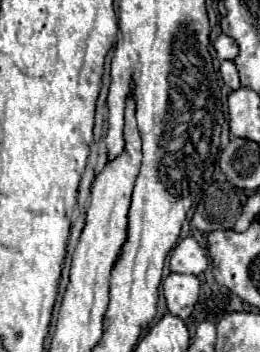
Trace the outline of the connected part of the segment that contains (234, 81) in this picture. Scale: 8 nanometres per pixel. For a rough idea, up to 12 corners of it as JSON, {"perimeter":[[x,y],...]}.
{"perimeter":[[222,61],[218,71],[230,89],[240,89],[234,61]]}

